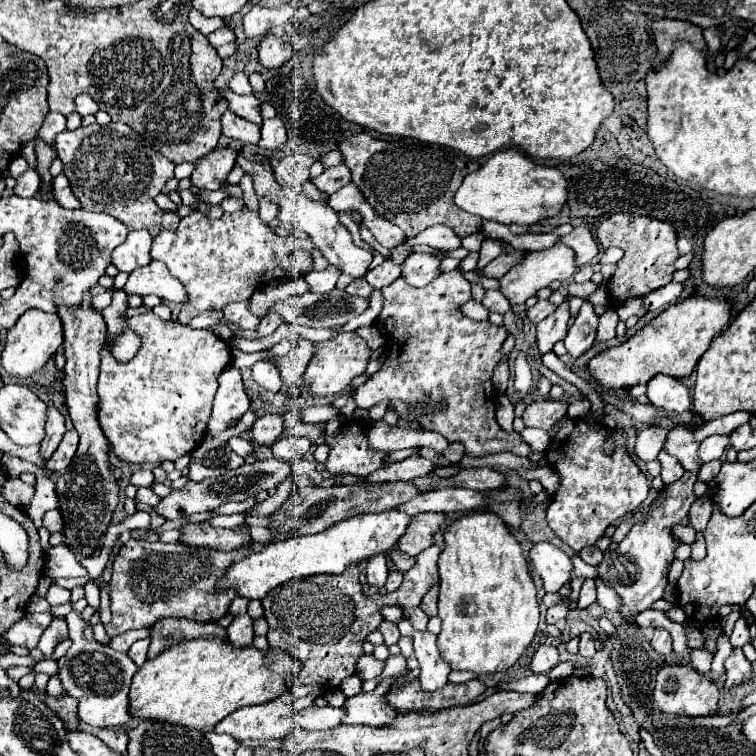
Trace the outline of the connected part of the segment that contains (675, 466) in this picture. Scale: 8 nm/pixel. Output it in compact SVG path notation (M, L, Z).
M661 452L657 456L657 460L661 462L661 478L665 484L671 484L671 482L677 482L681 476L683 476L683 466L677 462L677 458L669 456L667 452Z

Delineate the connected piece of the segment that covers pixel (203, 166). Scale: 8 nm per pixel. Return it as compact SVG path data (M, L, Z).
M227 146L227 148L215 148L205 158L199 158L191 174L193 186L205 190L219 190L225 184L231 168L235 166L237 154L239 154L237 150Z

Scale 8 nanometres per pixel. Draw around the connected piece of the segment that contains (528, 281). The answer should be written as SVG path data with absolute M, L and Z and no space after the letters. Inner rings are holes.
M557 242L549 250L529 252L521 262L511 266L511 270L505 276L501 276L501 280L499 280L499 284L501 284L499 292L511 302L511 306L525 304L525 300L535 296L539 288L547 288L555 280L567 280L573 274L575 274L575 254L573 254L573 250L569 250L569 246Z

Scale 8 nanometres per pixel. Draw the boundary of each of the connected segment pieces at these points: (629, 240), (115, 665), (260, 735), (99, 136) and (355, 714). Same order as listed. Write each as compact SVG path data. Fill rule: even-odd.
M617 212L597 226L595 236L601 248L619 246L625 252L625 256L619 260L617 272L609 280L609 300L613 308L617 308L627 298L645 296L671 282L671 274L675 272L673 262L679 258L679 252L675 248L677 236L671 224L649 216L631 216L631 214Z
M71 612L65 616L69 624L69 638L73 640L71 648L63 658L57 660L59 666L59 680L65 690L65 694L73 696L79 702L79 718L95 728L109 728L117 724L127 724L131 720L129 716L129 686L131 678L137 672L137 666L127 654L115 652L105 644L99 642L87 642L83 640L81 632L85 622L81 620L79 612Z
M291 690L283 692L277 700L241 708L227 718L223 718L213 730L229 734L235 740L277 740L285 738L297 728L293 722L295 696Z
M123 122L81 126L73 132L61 132L55 138L55 148L63 162L63 174L69 178L71 188L85 210L111 214L129 230L145 228L151 236L157 236L161 230L177 230L177 212L165 214L155 202L155 196L163 190L167 180L173 178L175 164L153 150L149 142L141 142L141 136L135 130Z
M385 678L373 692L357 694L345 702L345 720L343 724L363 724L363 726L391 726L397 718L397 712L385 706L379 698L389 692L393 678Z

